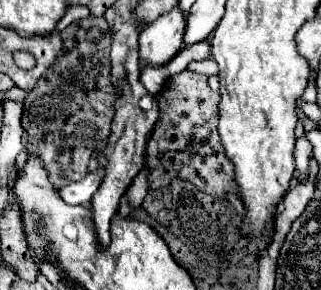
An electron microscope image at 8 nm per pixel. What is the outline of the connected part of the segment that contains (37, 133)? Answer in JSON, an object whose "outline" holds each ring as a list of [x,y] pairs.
{"outline":[[[105,16],[75,20],[61,30],[61,38],[61,54],[27,94],[21,118],[21,124],[29,134],[27,152],[37,154],[43,160],[49,178],[57,188],[77,182],[89,172],[95,146],[111,134],[115,100],[119,98],[119,90],[111,82],[111,32]]]}

